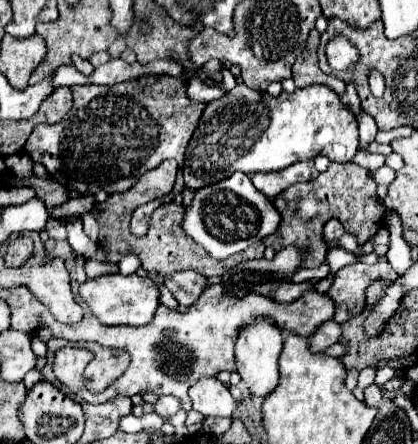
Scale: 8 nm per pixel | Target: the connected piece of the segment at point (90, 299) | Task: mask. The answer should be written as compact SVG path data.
M103 275L97 279L87 279L79 289L81 299L89 305L91 313L103 325L145 325L153 319L159 305L159 289L151 279L137 275Z

